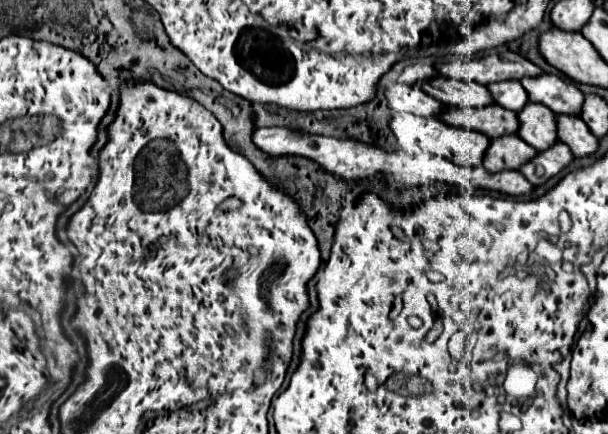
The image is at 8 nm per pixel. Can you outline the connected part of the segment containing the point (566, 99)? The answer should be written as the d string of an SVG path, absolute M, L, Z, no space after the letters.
M544 74L538 78L524 78L520 80L524 90L530 96L530 102L548 106L554 114L568 114L580 116L584 94L578 90L576 84L562 80L554 74Z

